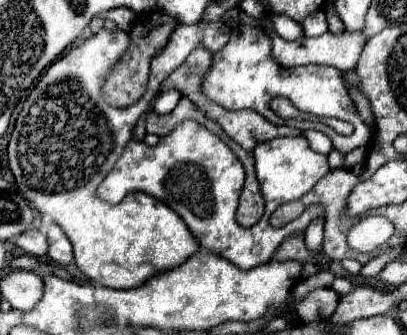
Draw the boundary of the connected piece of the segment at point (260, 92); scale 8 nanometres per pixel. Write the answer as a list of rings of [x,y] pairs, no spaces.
[[[241,23],[239,27],[233,29],[229,43],[213,55],[213,63],[203,77],[201,91],[205,97],[209,97],[227,111],[253,109],[273,125],[283,123],[283,119],[269,109],[269,101],[273,97],[287,97],[299,111],[311,113],[315,117],[335,117],[341,121],[349,121],[355,125],[353,135],[331,139],[337,151],[349,153],[361,145],[365,147],[371,141],[371,131],[359,117],[359,111],[343,85],[341,71],[325,65],[301,65],[293,69],[281,67],[279,63],[275,63],[271,55],[271,37],[261,27],[255,25]]]

